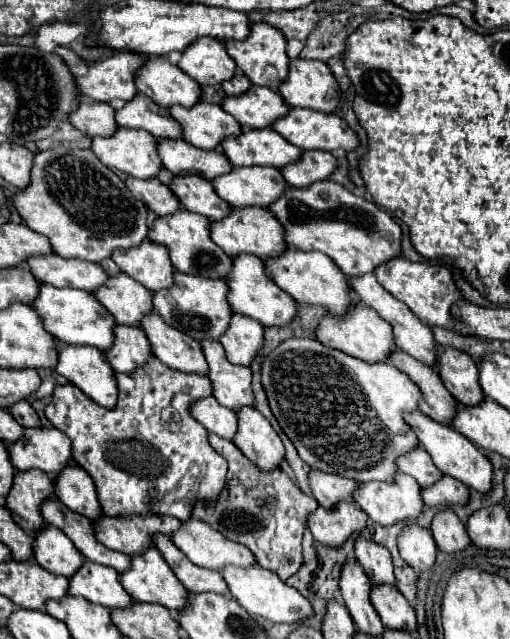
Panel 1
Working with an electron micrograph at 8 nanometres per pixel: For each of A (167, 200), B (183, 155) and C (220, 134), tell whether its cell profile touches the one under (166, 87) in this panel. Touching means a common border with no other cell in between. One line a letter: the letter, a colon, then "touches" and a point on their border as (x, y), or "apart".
A: apart
B: apart
C: touches (185, 106)

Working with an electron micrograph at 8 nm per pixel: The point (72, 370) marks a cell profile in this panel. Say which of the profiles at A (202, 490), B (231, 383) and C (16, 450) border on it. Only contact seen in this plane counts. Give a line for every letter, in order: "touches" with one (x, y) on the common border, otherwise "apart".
A: touches (93, 399)
B: apart
C: apart

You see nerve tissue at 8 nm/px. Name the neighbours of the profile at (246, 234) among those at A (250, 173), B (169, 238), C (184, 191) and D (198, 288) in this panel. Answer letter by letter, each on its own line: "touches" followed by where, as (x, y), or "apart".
A: touches (250, 206)
B: touches (217, 243)
C: touches (225, 217)
D: apart

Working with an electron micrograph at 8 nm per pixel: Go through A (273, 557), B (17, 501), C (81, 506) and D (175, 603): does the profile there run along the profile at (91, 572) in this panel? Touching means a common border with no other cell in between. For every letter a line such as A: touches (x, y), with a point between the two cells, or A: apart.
A: apart
B: apart
C: apart
D: touches (125, 589)

